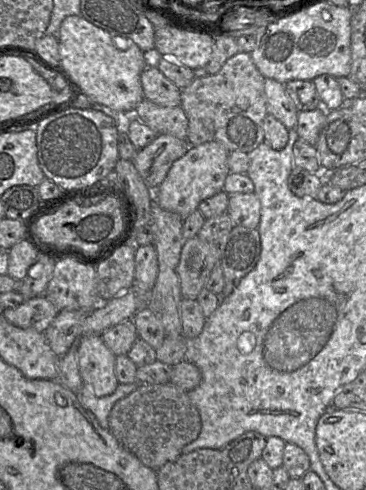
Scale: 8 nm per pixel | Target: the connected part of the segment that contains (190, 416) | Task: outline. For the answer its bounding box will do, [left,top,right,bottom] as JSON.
[108,383,201,472]

